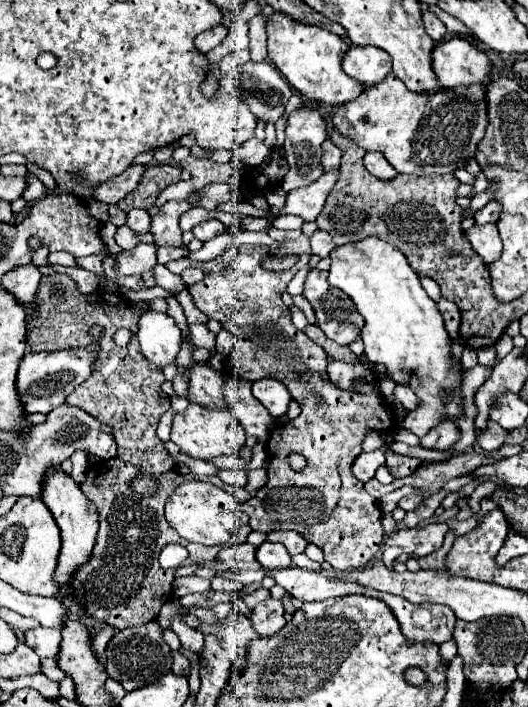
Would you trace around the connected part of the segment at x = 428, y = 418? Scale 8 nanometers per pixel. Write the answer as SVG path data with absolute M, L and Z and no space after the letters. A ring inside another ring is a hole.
M370 236L368 240L360 240L356 244L336 246L330 258L332 266L328 270L328 282L346 292L366 320L360 334L366 346L366 358L372 364L384 364L396 384L408 382L422 400L420 408L406 414L402 428L420 438L428 434L428 428L442 420L456 422L462 414L462 372L452 364L452 340L444 328L442 314L438 312L436 302L420 286L420 278L410 268L406 256L392 244ZM446 390L452 390L452 400L448 404L442 402L442 394Z

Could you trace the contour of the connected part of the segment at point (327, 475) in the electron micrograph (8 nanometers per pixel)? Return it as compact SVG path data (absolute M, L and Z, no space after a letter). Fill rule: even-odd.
M304 236L304 244L297 244L297 251L300 251L300 262L282 272L282 274L272 274L264 270L262 258L264 258L264 246L240 246L238 258L222 272L212 272L208 274L202 282L194 284L188 288L188 292L194 298L194 304L198 310L202 310L208 318L218 320L222 328L230 330L236 336L236 346L234 352L228 356L228 364L232 368L226 368L226 374L234 374L238 378L256 382L260 378L274 378L280 380L290 396L300 404L302 412L298 418L278 424L272 430L272 436L268 440L268 454L270 454L270 466L268 466L268 484L256 492L256 496L246 502L242 508L250 516L250 526L252 530L258 532L272 532L272 530L294 530L302 534L308 542L320 546L324 550L324 560L334 568L334 570L356 570L362 566L368 566L372 560L378 558L380 546L384 540L384 528L380 524L382 512L376 504L376 500L364 490L362 482L354 478L350 466L352 460L362 452L362 440L368 432L388 432L394 430L396 418L394 412L388 408L384 402L380 388L376 384L376 392L370 396L356 394L356 392L344 392L336 388L328 380L328 356L326 352L308 340L304 334L286 334L278 322L284 322L290 314L290 308L282 302L282 294L292 280L292 276L302 267L309 263L311 257L311 247L309 239ZM290 454L302 454L306 458L306 468L300 472L294 472L290 468Z

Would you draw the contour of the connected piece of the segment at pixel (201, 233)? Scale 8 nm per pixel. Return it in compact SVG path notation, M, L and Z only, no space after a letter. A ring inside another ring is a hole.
M206 220L206 222L198 224L198 226L194 226L194 228L192 228L192 234L194 234L194 238L198 238L200 242L206 242L206 240L222 234L224 230L226 230L226 228L224 228L224 224L222 224L220 220Z

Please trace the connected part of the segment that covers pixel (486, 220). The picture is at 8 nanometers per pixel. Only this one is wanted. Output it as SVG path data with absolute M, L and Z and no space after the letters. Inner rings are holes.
M488 202L482 210L474 212L474 224L482 226L482 224L490 224L496 222L500 216L500 204L498 202Z

